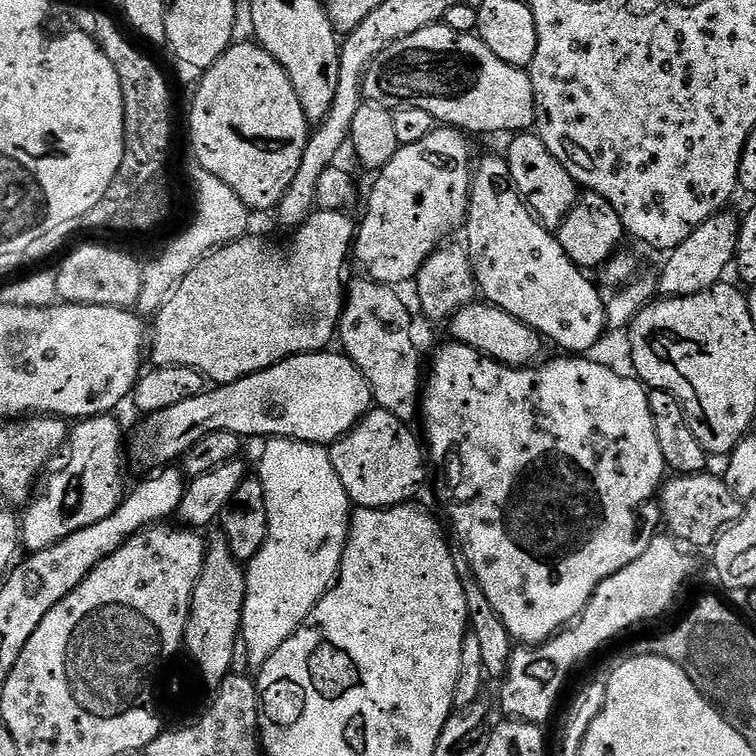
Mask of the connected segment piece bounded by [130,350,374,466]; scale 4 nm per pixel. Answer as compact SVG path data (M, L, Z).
M325 350L323 352L303 352L301 356L287 356L282 362L278 362L274 366L270 366L261 372L255 372L249 376L244 376L241 380L236 380L233 384L222 384L219 386L209 387L207 390L199 392L194 398L186 398L186 402L178 402L169 408L163 408L160 412L153 412L136 428L136 433L130 436L130 456L137 460L140 464L160 464L156 466L164 466L169 462L176 462L183 457L185 452L190 450L190 446L194 446L194 442L198 442L202 438L206 438L206 434L211 432L229 432L241 438L247 436L264 436L263 438L279 438L281 440L301 440L307 444L318 444L321 446L331 446L337 440L341 440L355 424L361 420L366 413L371 412L374 407L372 391L366 382L366 378L354 366L354 362L350 362L350 358L345 356L343 351Z

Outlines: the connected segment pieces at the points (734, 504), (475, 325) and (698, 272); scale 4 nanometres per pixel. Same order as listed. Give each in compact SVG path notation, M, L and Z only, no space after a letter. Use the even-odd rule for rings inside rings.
M707 471L693 476L673 475L663 481L658 493L663 527L685 545L711 545L724 529L732 527L742 515L742 501L729 488L727 479L720 477L719 480L708 475Z
M473 302L462 306L462 310L458 310L450 318L451 324L451 339L455 343L470 346L482 356L489 356L491 360L507 364L510 368L527 368L535 365L545 355L546 341L539 332L526 326L526 322L518 322L514 314L506 314L506 310L487 302Z
M728 210L717 212L702 222L702 226L698 226L698 230L694 230L686 242L667 253L668 265L658 272L658 292L661 297L693 296L711 290L725 279L724 271L733 267L740 237L740 220L730 213Z

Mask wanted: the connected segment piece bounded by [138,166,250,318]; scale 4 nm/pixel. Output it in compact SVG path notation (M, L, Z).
M196 166L193 169L192 180L196 183L196 217L189 222L185 232L178 233L157 254L156 260L143 265L142 294L138 305L141 317L155 317L156 311L166 306L170 294L174 294L182 278L186 278L186 274L194 270L194 266L203 256L208 255L214 248L222 247L223 244L240 240L249 231L250 210L244 205L242 198L238 198L238 194L234 194L234 190L226 186L226 182L214 178L214 174L210 174L204 168Z

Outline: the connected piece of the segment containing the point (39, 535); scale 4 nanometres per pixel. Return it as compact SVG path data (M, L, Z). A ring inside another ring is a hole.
M112 414L89 416L71 425L68 443L51 461L48 477L46 472L35 485L34 495L26 505L28 513L22 516L22 544L29 553L46 550L70 534L110 518L124 499L126 432L124 436L116 418Z

